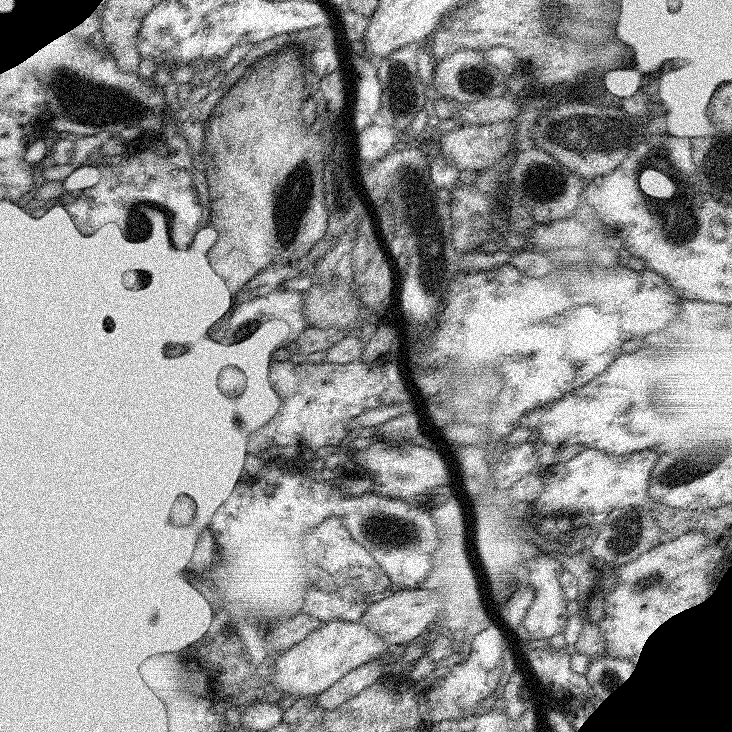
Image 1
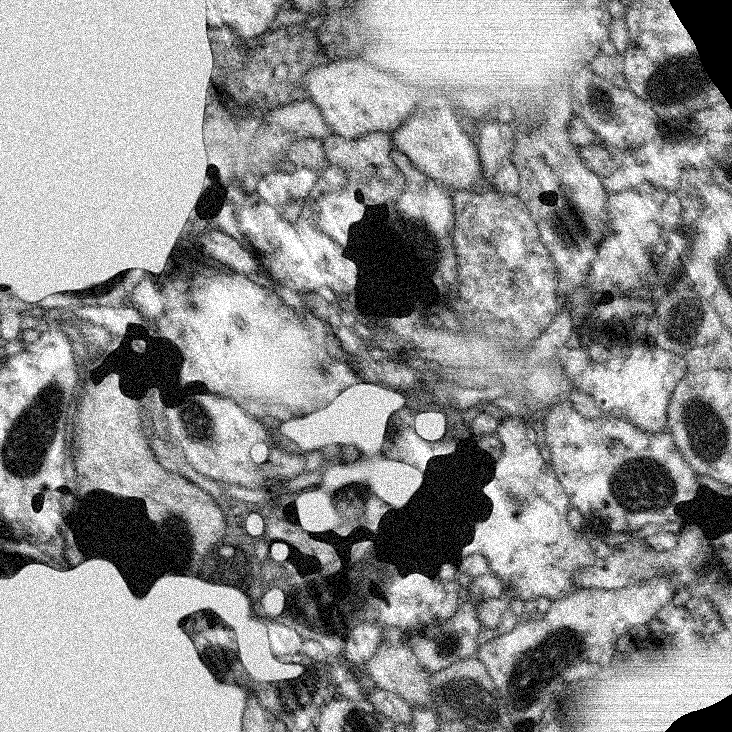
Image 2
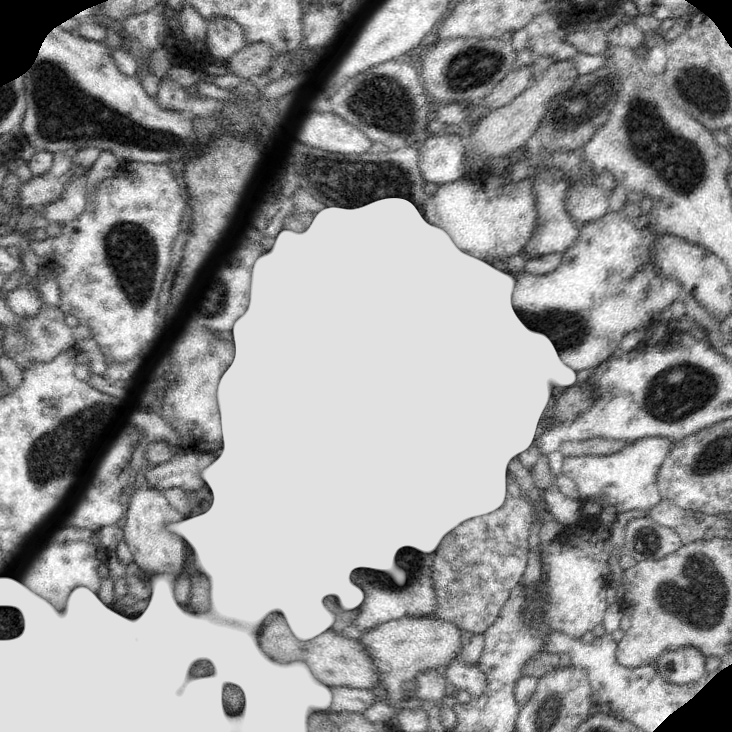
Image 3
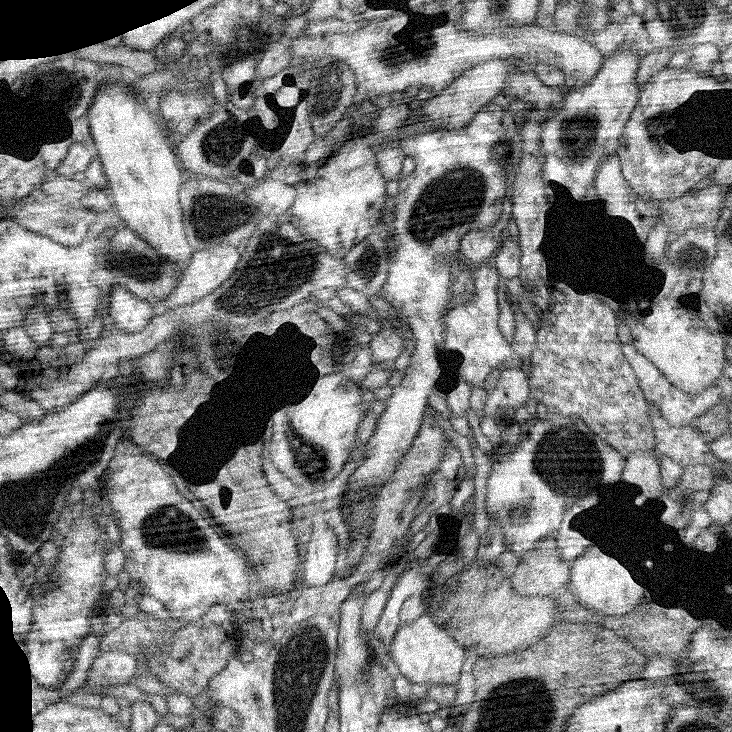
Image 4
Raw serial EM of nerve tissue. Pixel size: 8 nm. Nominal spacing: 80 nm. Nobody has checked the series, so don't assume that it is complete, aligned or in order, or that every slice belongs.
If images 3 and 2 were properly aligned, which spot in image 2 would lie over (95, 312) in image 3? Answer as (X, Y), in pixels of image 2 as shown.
(17, 383)

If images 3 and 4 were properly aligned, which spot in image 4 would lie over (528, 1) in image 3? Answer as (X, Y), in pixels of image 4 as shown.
(212, 75)

